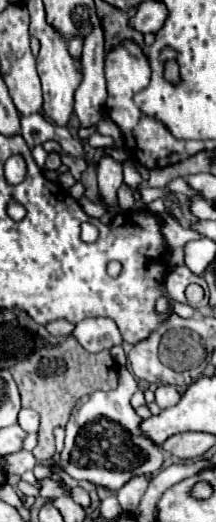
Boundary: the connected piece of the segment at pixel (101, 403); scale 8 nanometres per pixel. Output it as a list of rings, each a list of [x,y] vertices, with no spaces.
[[[125,367],[121,371],[119,387],[113,391],[95,391],[79,399],[71,421],[67,423],[65,447],[55,455],[51,465],[37,463],[33,473],[37,479],[49,479],[51,473],[63,471],[77,481],[89,481],[93,485],[103,485],[107,489],[123,487],[135,475],[151,475],[163,463],[163,451],[157,445],[151,445],[147,437],[139,437],[141,417],[133,411],[129,399],[137,391],[137,381],[133,373]]]

